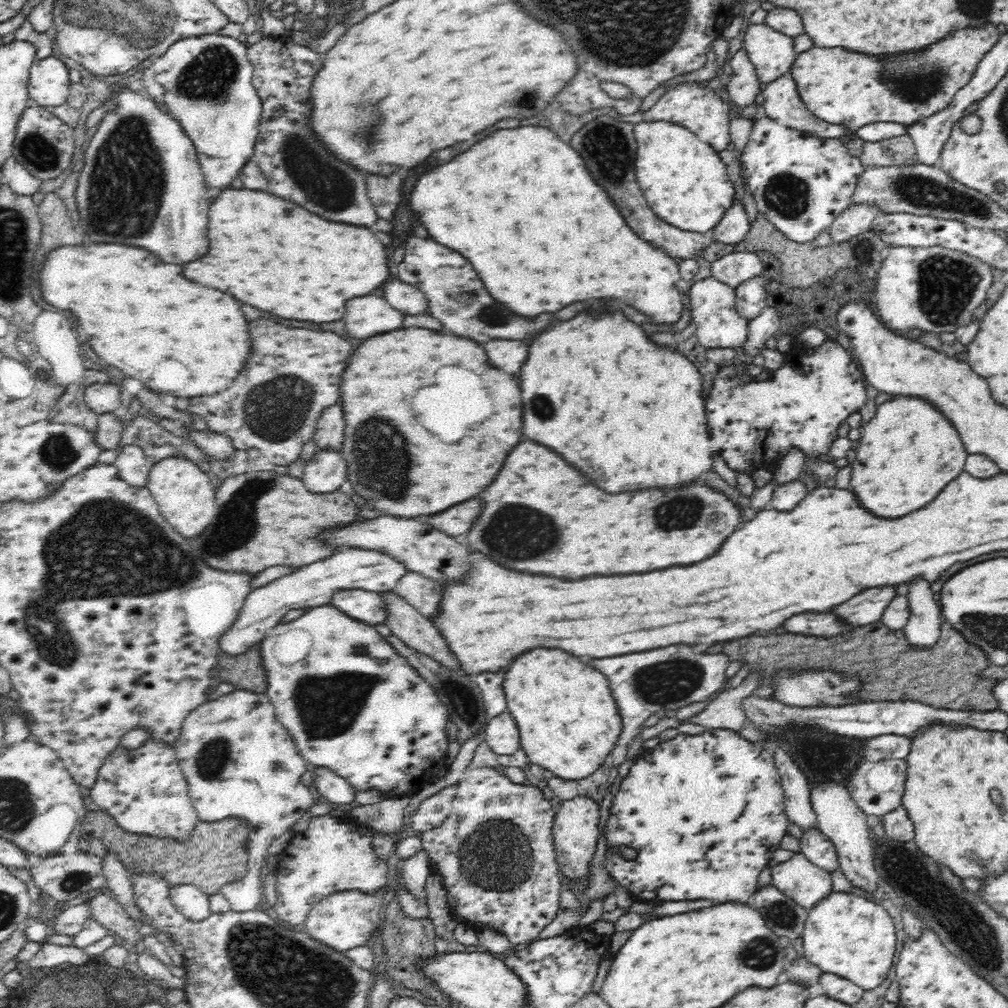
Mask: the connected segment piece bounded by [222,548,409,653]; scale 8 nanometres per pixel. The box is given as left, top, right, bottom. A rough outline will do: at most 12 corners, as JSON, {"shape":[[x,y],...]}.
{"shape":[[336,551],[256,588],[222,651],[262,643],[288,612],[334,589],[395,589],[408,563]]}

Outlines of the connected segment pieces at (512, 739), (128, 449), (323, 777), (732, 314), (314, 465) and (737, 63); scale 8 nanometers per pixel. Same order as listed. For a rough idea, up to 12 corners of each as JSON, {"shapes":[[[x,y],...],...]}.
{"shapes":[[[508,710],[492,718],[483,742],[498,756],[521,749],[519,728]],[[138,444],[118,450],[122,479],[147,486],[154,459]],[[315,765],[317,789],[334,806],[352,802],[353,787],[340,773]],[[714,275],[691,285],[687,301],[699,343],[749,340],[735,288]],[[340,447],[318,448],[306,461],[304,484],[332,492],[347,482]],[[740,48],[731,58],[727,86],[738,108],[759,101],[764,82]]]}

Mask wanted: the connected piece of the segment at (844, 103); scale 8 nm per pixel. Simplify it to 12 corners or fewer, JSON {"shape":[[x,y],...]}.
{"shape":[[994,21],[890,54],[814,47],[811,113],[859,129],[944,112],[999,41]]}

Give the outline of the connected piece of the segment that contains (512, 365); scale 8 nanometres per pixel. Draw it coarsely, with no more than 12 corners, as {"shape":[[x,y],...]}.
{"shape":[[496,338],[486,350],[498,368],[518,372],[528,342]]}

